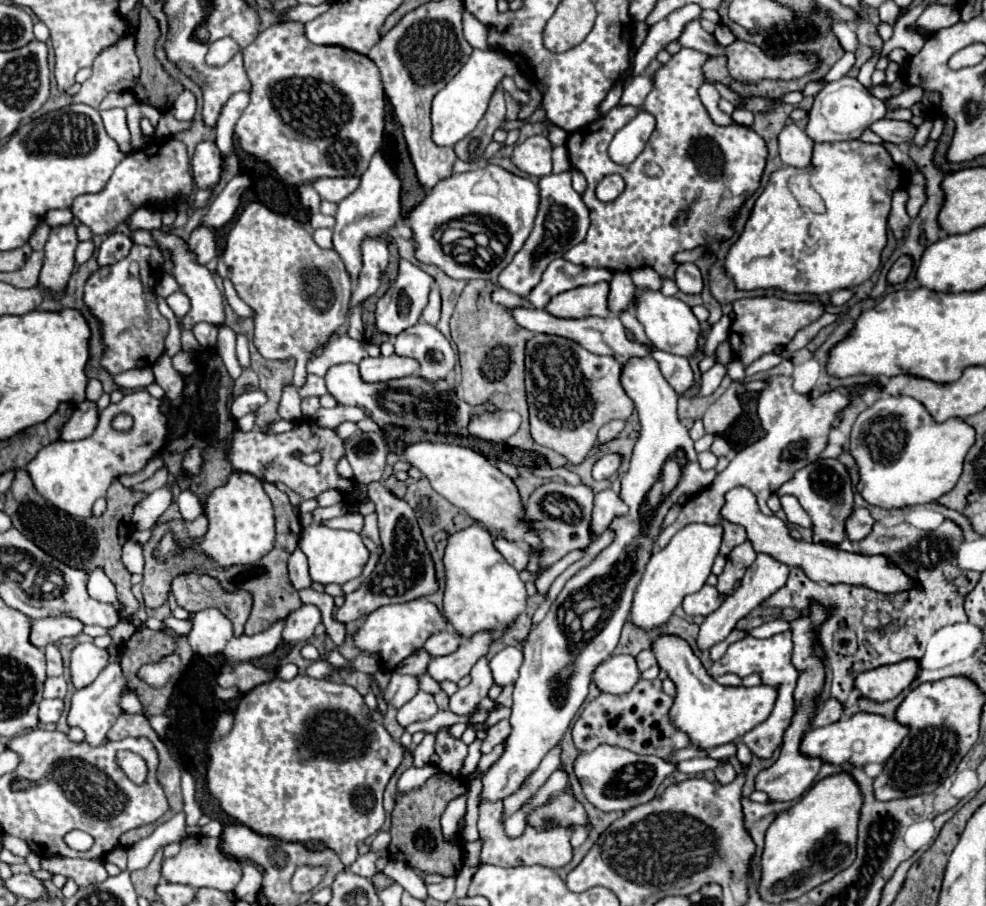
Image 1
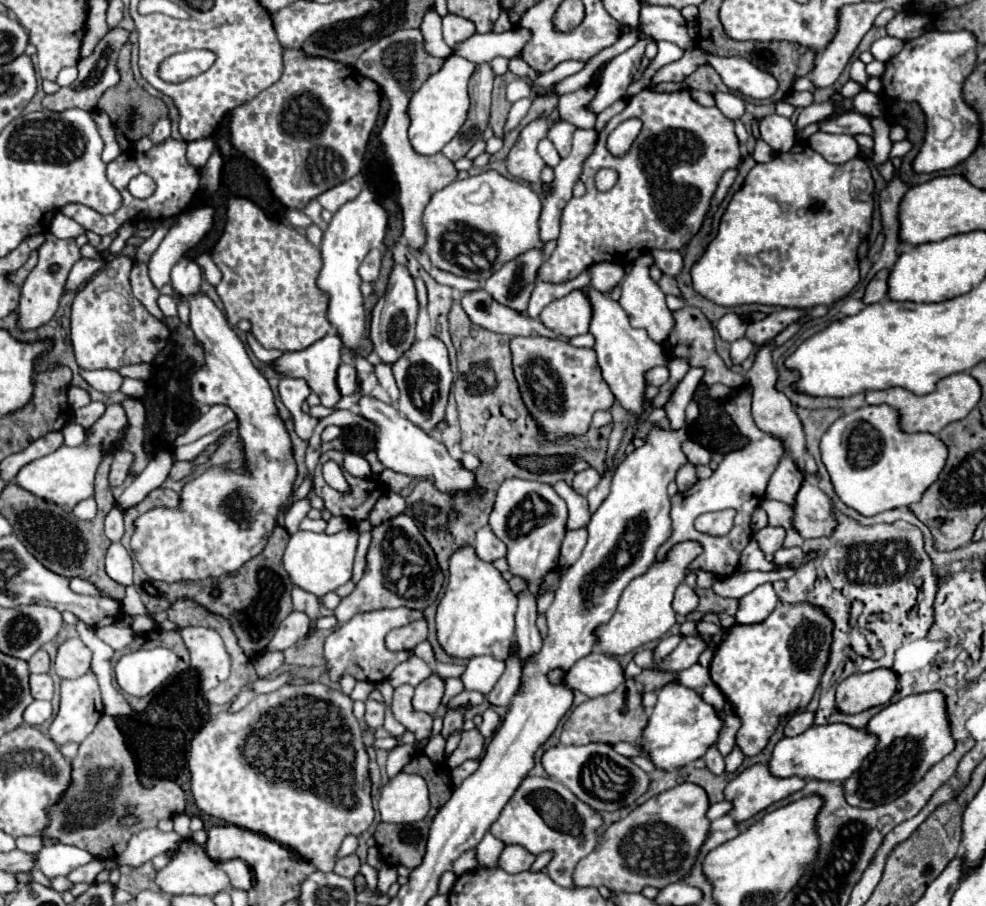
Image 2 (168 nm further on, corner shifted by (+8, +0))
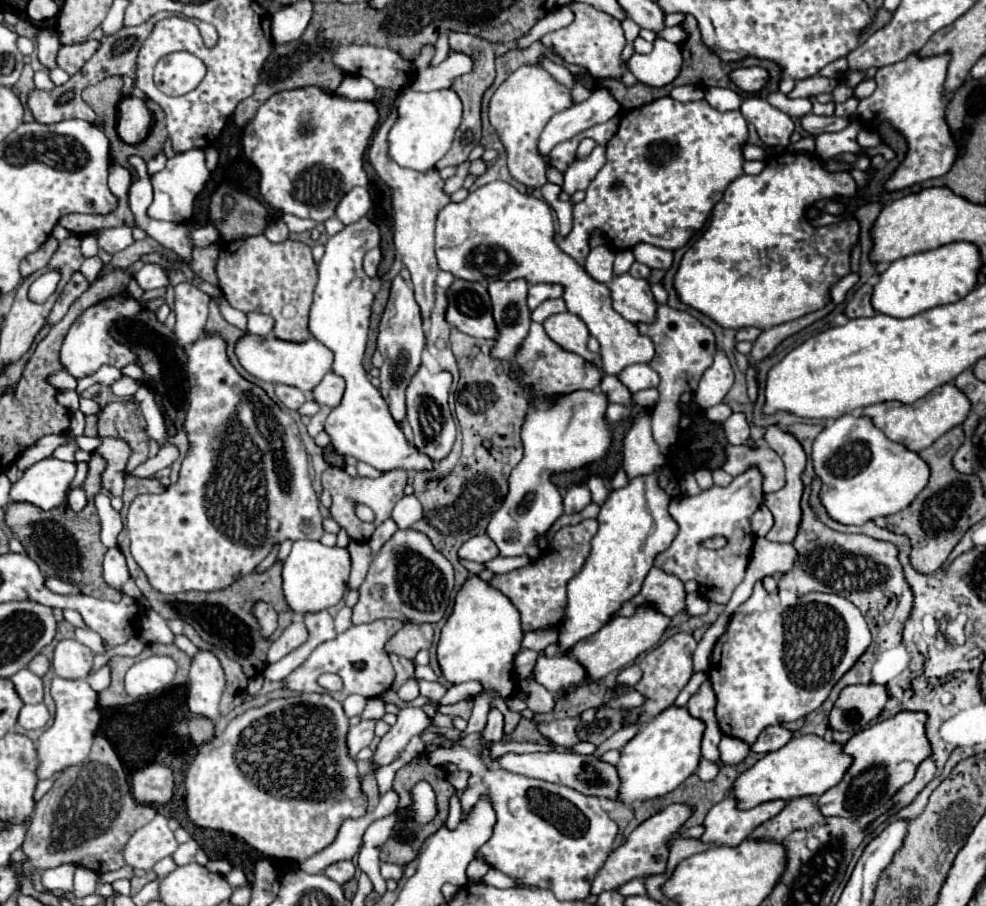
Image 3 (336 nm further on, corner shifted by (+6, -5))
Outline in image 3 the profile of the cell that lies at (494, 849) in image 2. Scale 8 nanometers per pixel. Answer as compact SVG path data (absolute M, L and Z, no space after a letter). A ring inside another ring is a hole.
M476 857L470 865L468 865L468 871L466 871L466 875L470 877L470 879L474 879L474 881L478 881L478 879L482 879L488 871L492 869L492 865L484 859L484 857Z

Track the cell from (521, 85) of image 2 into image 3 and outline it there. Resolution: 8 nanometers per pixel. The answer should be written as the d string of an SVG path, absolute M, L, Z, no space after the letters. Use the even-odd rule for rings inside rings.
M524 65L516 69L498 87L490 99L490 123L498 131L500 141L506 149L510 175L524 183L526 187L542 187L547 183L546 164L538 153L538 137L552 115L568 109L572 105L570 93L542 67Z

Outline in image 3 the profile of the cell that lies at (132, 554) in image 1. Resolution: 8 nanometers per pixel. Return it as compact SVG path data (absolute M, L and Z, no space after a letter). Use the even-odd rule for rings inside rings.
M118 547L108 549L108 553L104 557L104 581L110 587L122 591L124 595L130 595L134 599L142 597L140 589L136 587L134 579L130 577L130 571L126 567L126 559L124 559L124 555L122 555L122 551Z

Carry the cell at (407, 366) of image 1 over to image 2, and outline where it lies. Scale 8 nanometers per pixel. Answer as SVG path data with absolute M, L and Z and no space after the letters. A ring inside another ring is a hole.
M342 362L336 372L336 386L342 396L354 394L356 392L356 368L352 364Z

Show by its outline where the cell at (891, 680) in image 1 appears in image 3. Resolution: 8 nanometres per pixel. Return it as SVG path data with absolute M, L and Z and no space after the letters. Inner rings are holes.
M848 685L840 691L830 711L830 727L834 731L858 733L882 713L886 701L886 685Z

